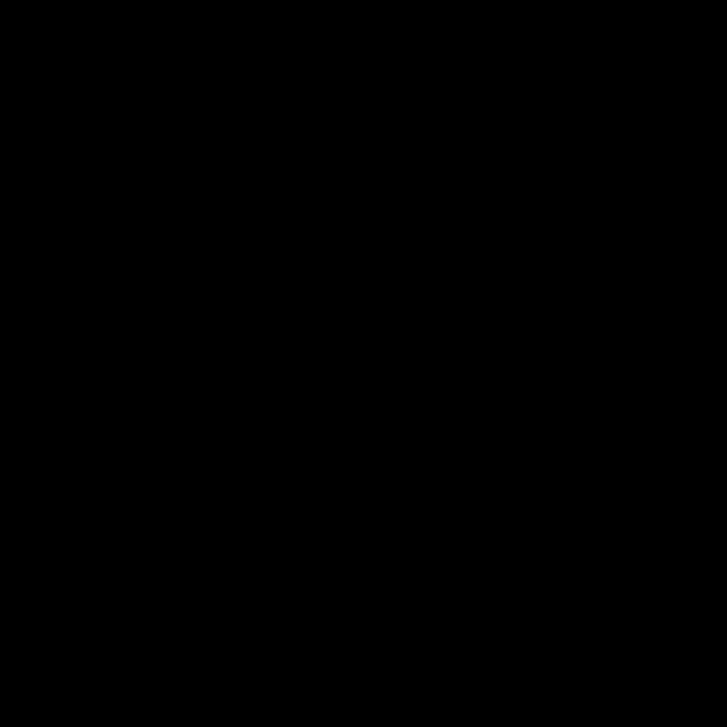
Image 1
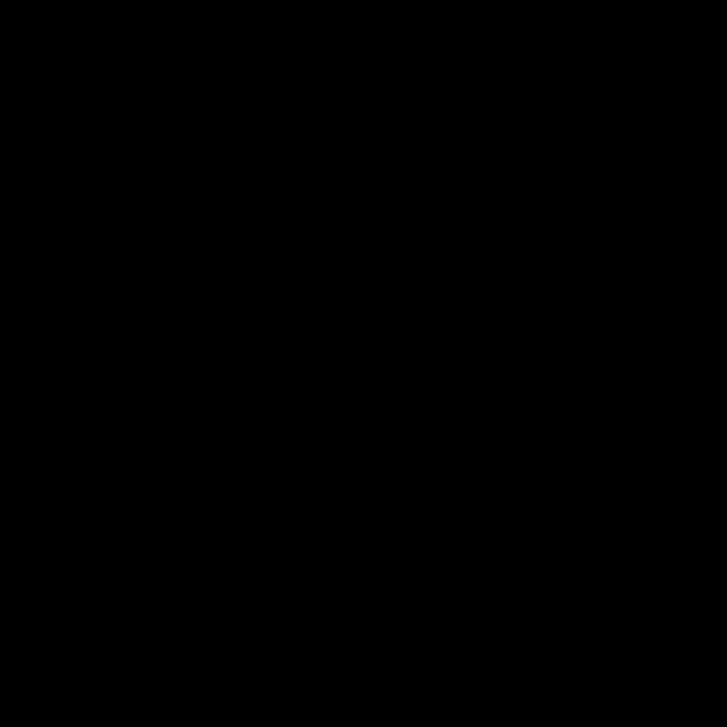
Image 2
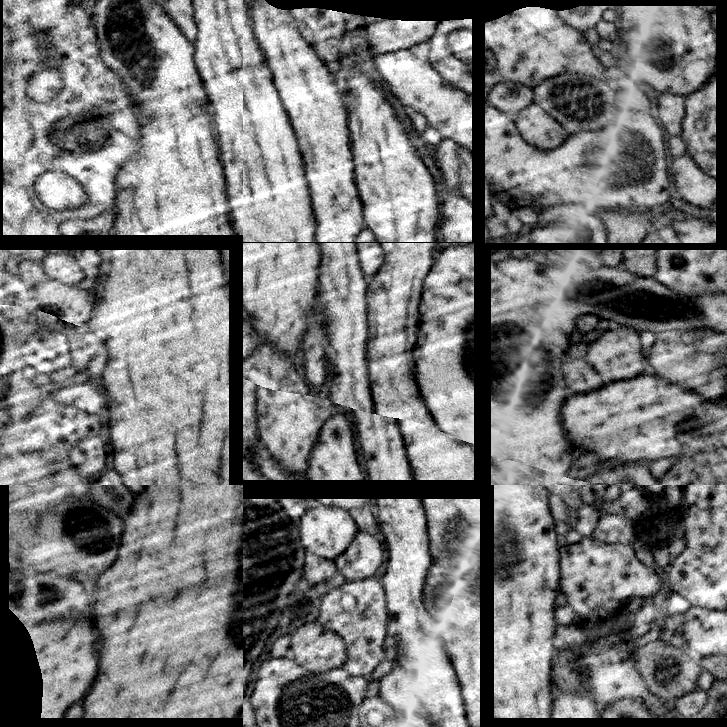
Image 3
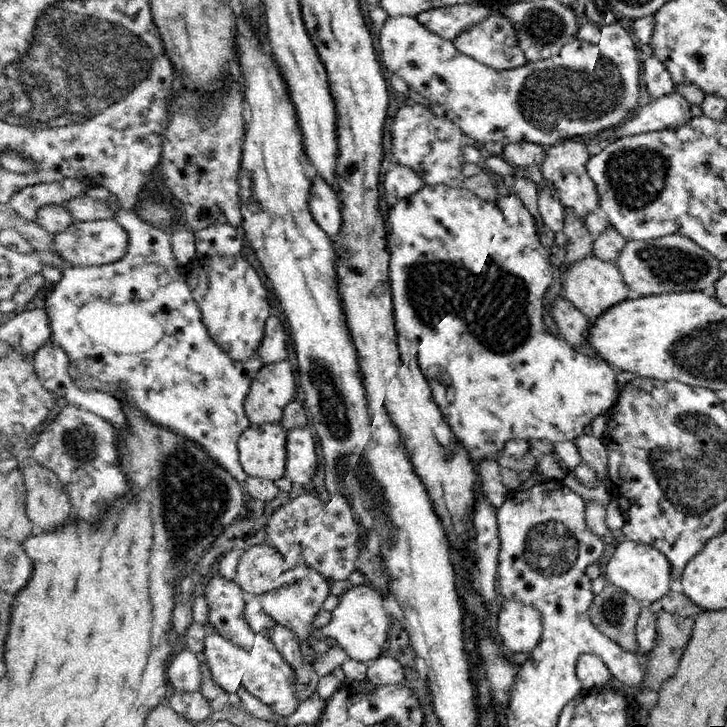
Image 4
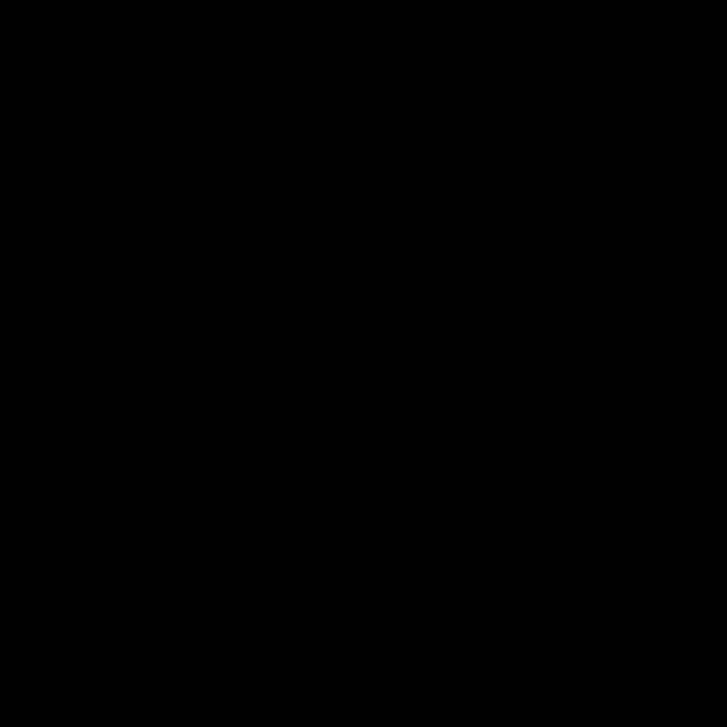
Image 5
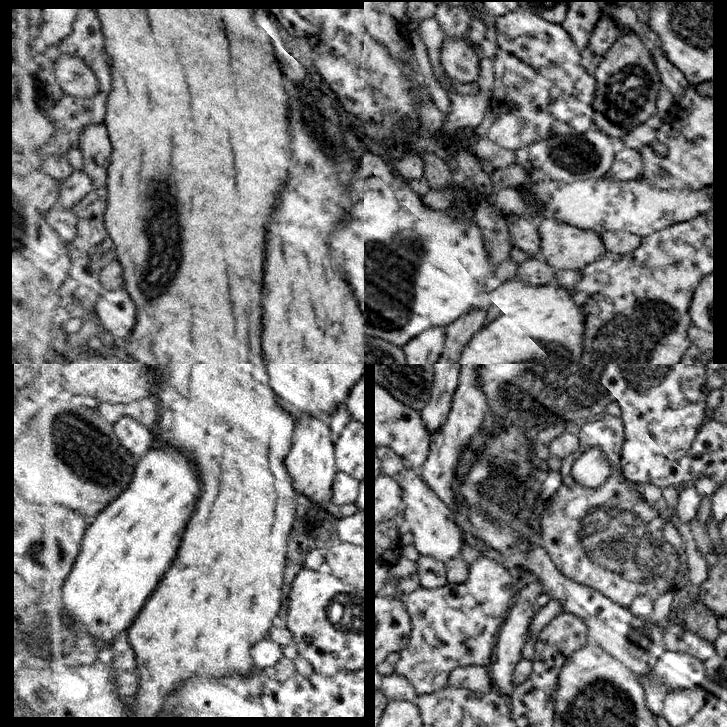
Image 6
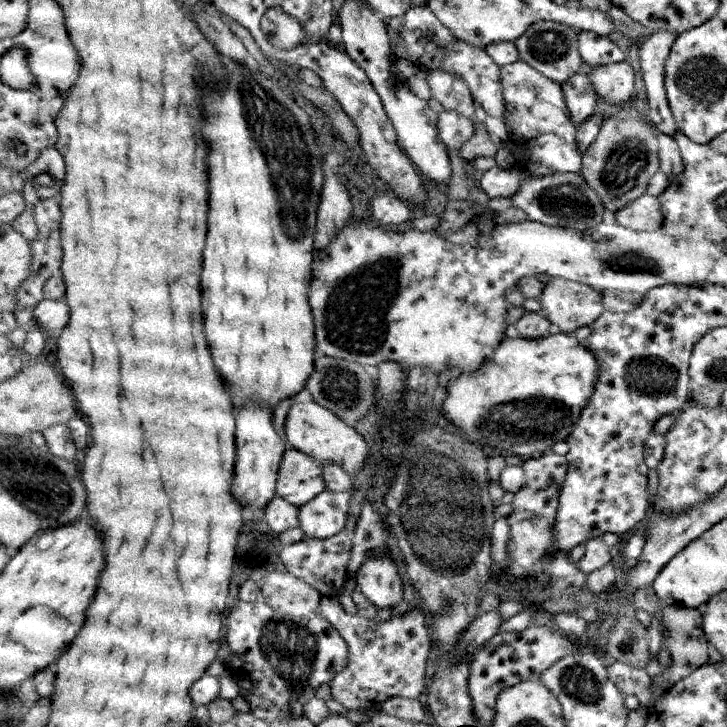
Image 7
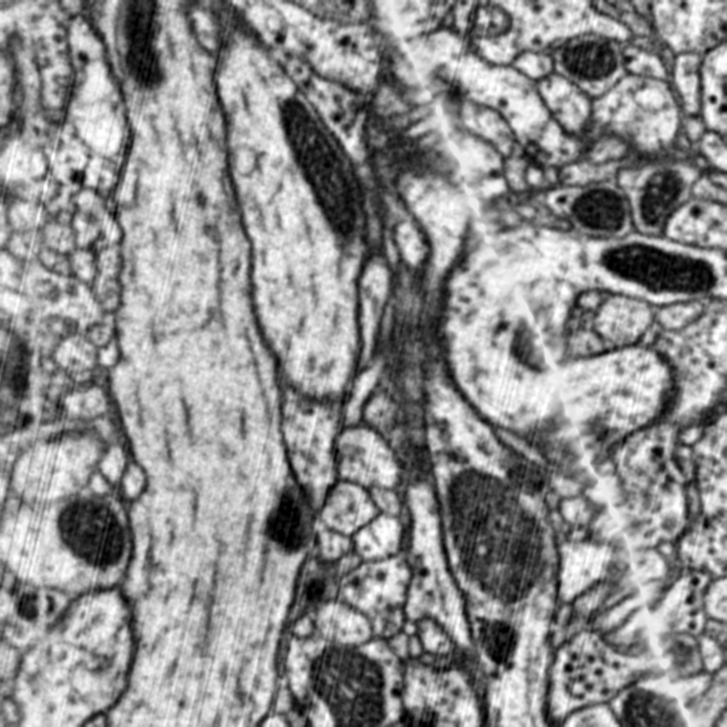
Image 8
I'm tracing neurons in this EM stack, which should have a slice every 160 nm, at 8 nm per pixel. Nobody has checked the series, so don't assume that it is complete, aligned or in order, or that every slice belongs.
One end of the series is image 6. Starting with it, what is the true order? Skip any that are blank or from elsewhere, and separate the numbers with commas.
6, 7, 8, 3, 4

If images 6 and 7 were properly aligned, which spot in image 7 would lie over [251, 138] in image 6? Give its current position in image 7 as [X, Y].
[208, 149]

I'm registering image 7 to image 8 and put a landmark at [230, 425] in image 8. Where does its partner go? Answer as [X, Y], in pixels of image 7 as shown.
[177, 387]

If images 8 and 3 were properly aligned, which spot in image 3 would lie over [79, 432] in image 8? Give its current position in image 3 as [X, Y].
[56, 436]

